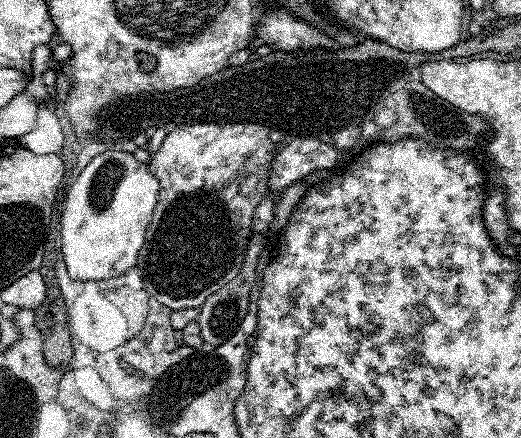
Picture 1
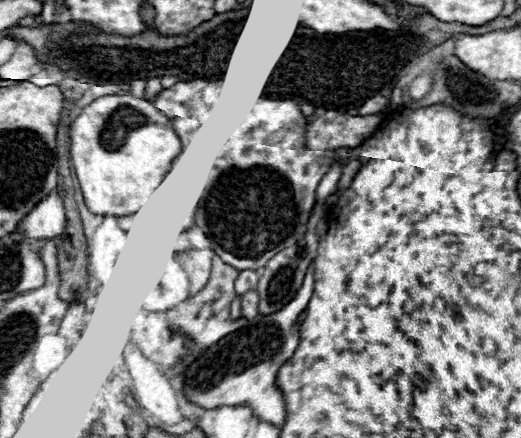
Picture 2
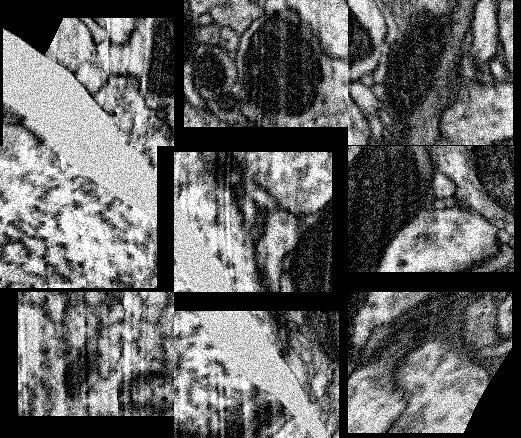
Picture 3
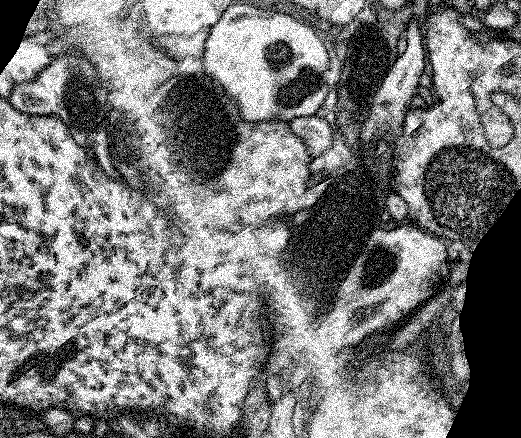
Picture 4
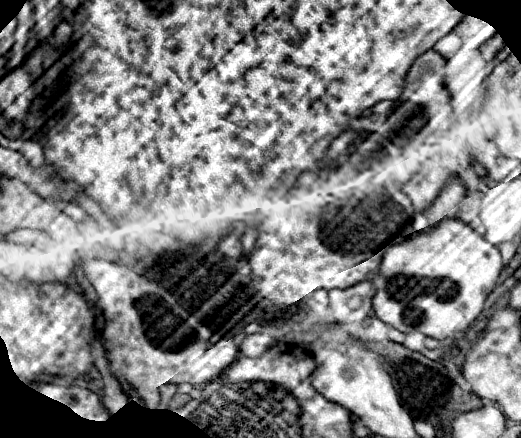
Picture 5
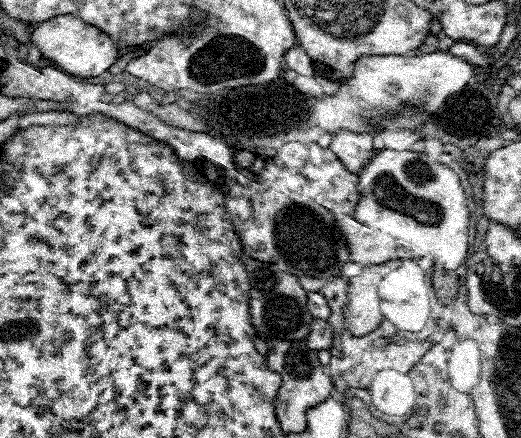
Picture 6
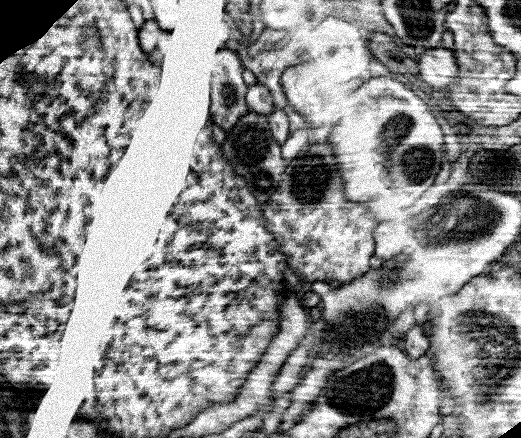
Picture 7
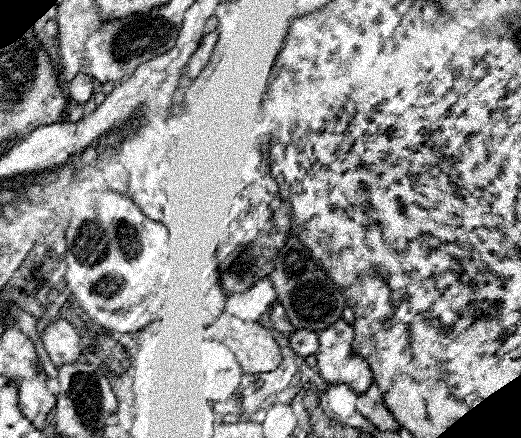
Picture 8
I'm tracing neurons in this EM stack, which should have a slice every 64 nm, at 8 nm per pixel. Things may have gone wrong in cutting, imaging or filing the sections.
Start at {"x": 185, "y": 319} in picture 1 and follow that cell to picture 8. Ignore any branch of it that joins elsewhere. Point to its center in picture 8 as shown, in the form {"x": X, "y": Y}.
{"x": 279, "y": 320}

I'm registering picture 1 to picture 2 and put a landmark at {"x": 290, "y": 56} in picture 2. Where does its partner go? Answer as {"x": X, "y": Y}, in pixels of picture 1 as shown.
{"x": 261, "y": 85}

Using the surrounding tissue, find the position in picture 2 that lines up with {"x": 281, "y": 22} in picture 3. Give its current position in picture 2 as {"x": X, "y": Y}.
{"x": 214, "y": 228}

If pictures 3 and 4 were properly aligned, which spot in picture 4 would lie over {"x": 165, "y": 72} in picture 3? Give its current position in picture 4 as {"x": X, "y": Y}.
{"x": 85, "y": 103}

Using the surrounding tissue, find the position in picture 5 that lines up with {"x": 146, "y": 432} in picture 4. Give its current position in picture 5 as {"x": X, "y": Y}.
{"x": 69, "y": 68}

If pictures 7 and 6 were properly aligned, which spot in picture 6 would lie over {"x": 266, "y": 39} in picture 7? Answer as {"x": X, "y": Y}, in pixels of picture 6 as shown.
{"x": 360, "y": 377}

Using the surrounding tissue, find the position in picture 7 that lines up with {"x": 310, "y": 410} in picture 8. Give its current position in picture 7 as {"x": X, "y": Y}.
{"x": 245, "y": 23}

